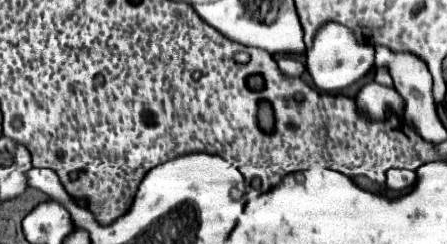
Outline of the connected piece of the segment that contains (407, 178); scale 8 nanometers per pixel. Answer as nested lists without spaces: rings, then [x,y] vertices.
[[[390,169],[386,173],[386,177],[388,177],[386,187],[394,189],[394,191],[404,191],[416,181],[416,173],[408,171],[408,169]]]

